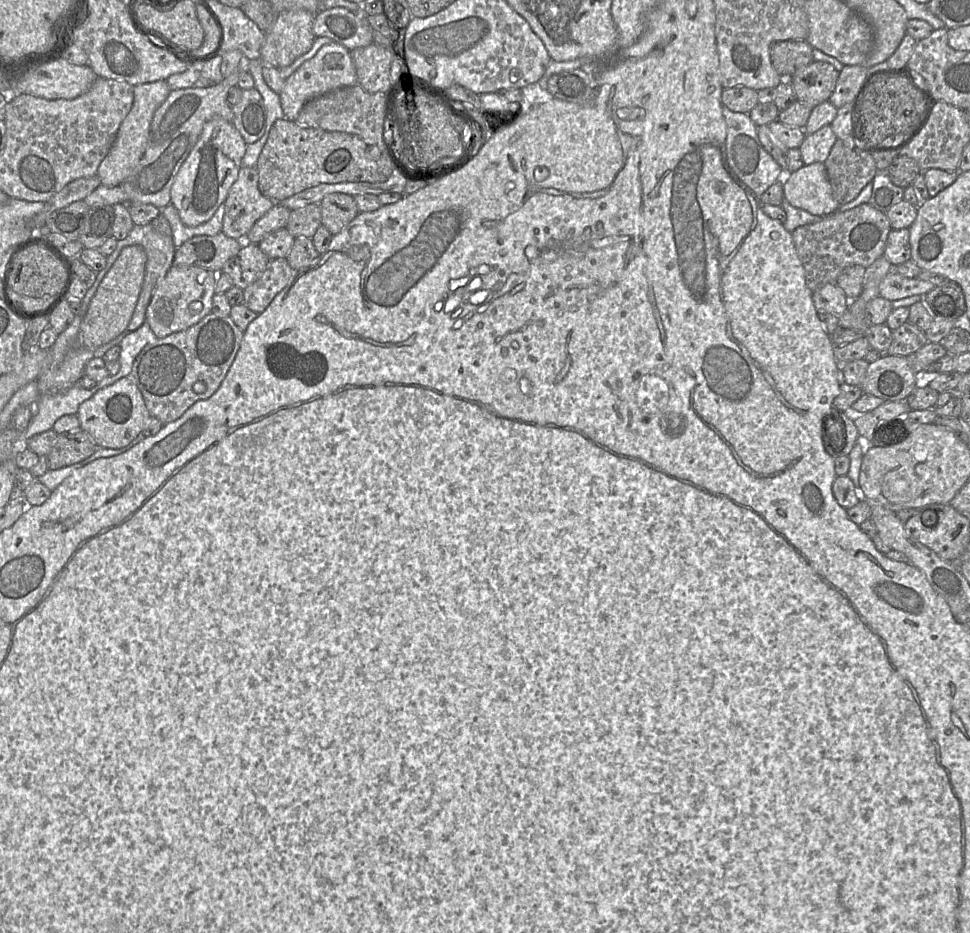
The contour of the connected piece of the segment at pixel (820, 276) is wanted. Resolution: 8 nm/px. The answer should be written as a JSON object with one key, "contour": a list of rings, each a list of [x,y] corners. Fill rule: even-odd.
{"contour":[[[864,203],[846,211],[839,211],[822,216],[822,219],[797,227],[792,232],[793,242],[797,255],[805,270],[806,284],[812,293],[826,284],[836,284],[840,274],[853,265],[871,266],[878,258],[882,257],[885,250],[888,234],[893,229],[885,213]]]}

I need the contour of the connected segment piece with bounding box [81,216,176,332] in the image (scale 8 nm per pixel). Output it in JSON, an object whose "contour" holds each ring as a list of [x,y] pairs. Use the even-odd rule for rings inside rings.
{"contour":[[[159,216],[156,220],[153,219],[150,223],[146,225],[135,225],[133,226],[129,235],[122,240],[117,240],[117,245],[115,250],[106,257],[106,266],[103,270],[97,272],[95,282],[92,286],[87,289],[85,297],[81,300],[81,313],[84,314],[88,308],[88,305],[93,298],[99,284],[102,279],[112,267],[116,259],[119,257],[121,251],[131,245],[139,245],[142,246],[147,255],[146,267],[145,267],[145,276],[142,285],[142,289],[139,295],[139,299],[137,301],[132,319],[127,327],[127,332],[132,332],[137,330],[145,323],[145,314],[149,302],[151,300],[152,293],[156,287],[156,285],[165,277],[166,273],[173,265],[173,259],[176,247],[173,244],[171,227],[164,216]]]}

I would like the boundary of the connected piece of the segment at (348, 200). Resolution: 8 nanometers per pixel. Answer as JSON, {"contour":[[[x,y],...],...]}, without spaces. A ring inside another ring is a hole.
{"contour":[[[333,192],[324,196],[319,203],[321,224],[332,234],[339,233],[359,213],[352,195]]]}

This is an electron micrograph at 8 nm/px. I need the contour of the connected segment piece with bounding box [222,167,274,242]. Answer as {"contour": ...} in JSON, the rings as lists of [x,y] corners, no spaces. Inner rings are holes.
{"contour":[[[241,167],[223,201],[222,233],[245,242],[253,224],[273,205],[274,201],[259,190],[256,168]]]}

